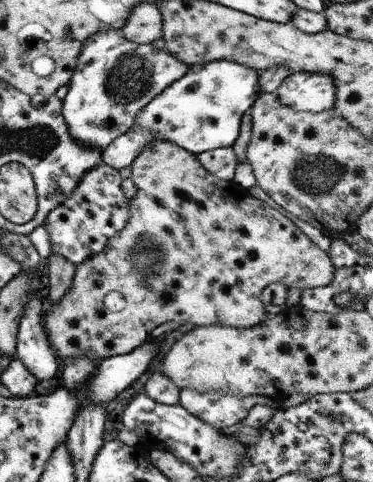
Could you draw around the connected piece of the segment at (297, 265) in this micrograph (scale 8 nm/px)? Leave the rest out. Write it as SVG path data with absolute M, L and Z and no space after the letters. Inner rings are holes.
M151 140L142 147L142 151L134 158L131 165L131 180L137 187L137 196L130 200L131 216L127 228L120 232L113 240L109 241L108 247L98 255L93 255L82 265L76 267L76 273L71 290L61 299L59 304L53 305L52 309L43 313L44 331L46 332L50 347L61 357L64 362L67 358L74 358L77 354L91 354L99 361L114 356L121 356L135 351L147 339L153 329L162 323L175 321L180 325L193 323L196 326L209 326L220 324L221 326L234 326L235 328L251 328L262 324L269 315L262 305L262 292L267 285L274 282L283 283L289 288L323 288L333 282L335 267L331 262L330 255L322 251L313 241L310 241L301 229L294 225L279 211L272 209L267 204L255 199L249 190L241 189L234 181L219 180L198 163L197 157L168 140ZM111 292L121 294L125 300L125 308L122 311L109 311L105 307L104 299Z

